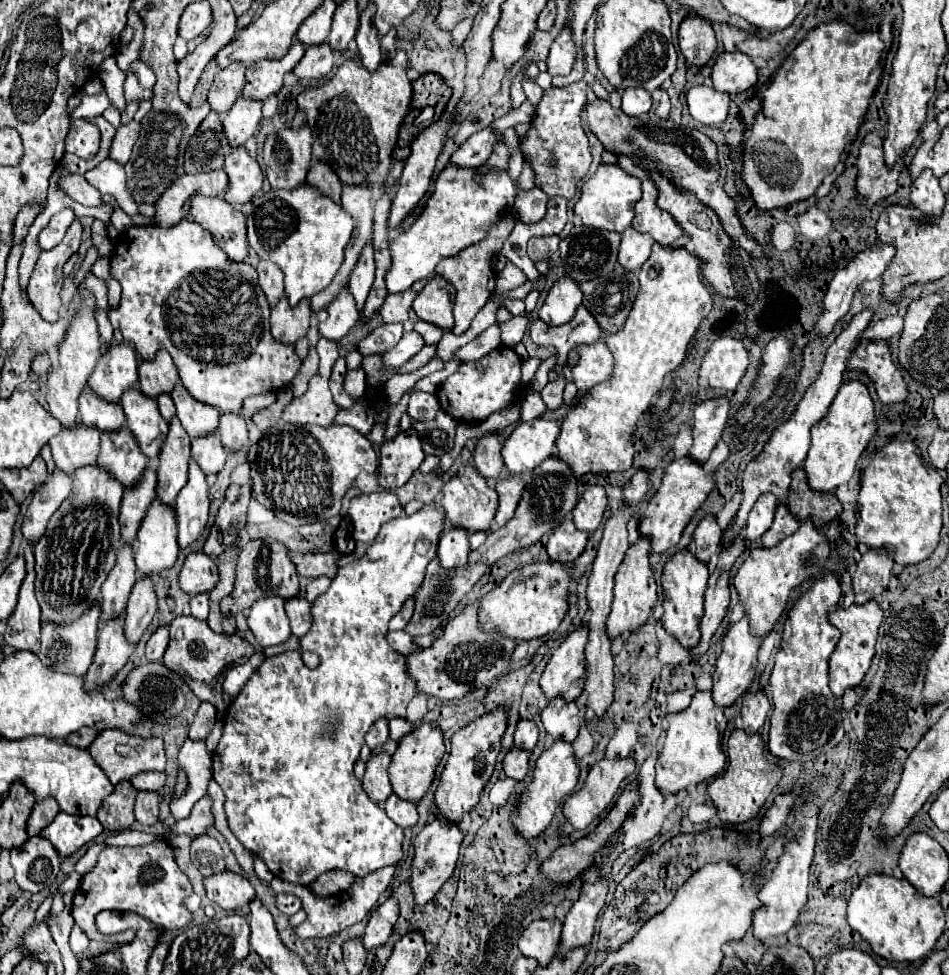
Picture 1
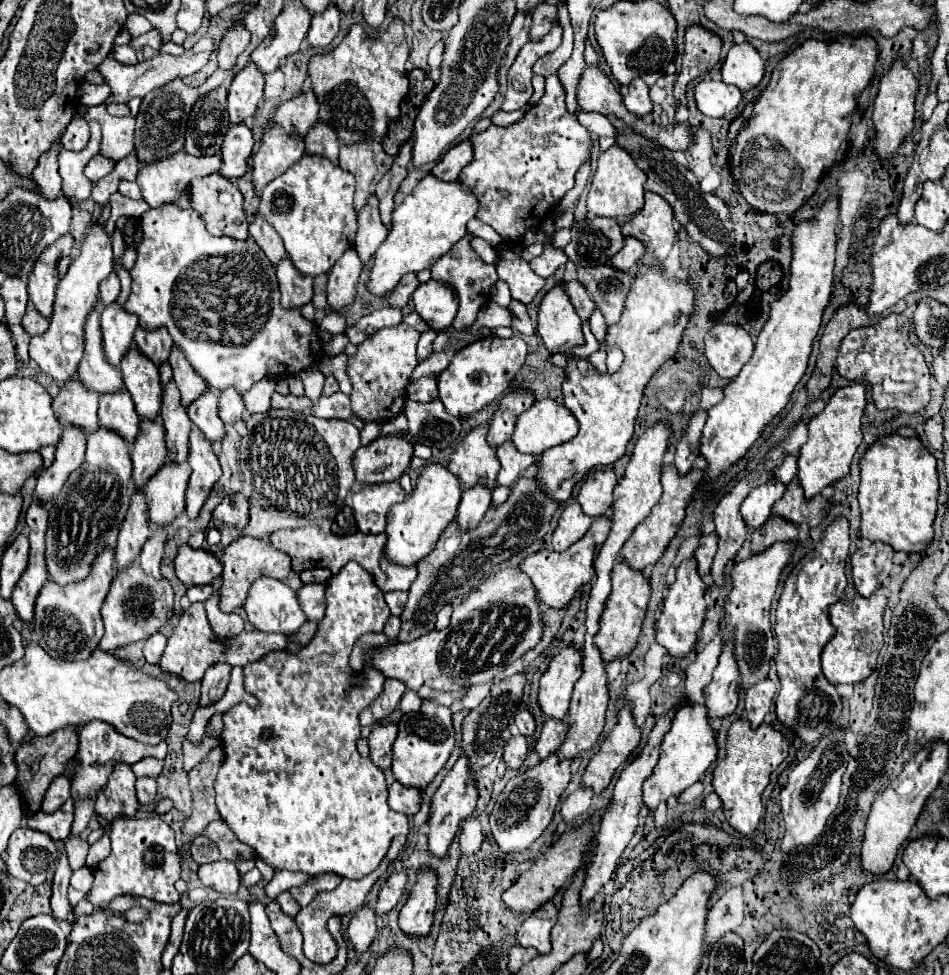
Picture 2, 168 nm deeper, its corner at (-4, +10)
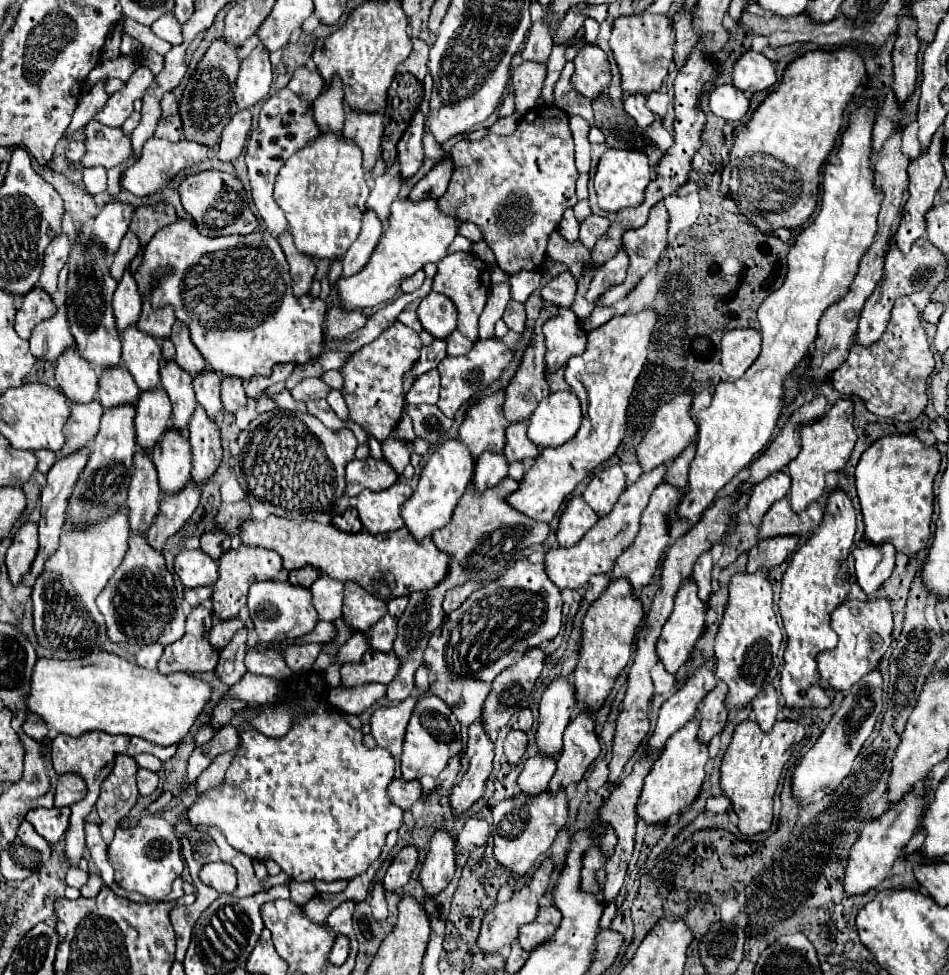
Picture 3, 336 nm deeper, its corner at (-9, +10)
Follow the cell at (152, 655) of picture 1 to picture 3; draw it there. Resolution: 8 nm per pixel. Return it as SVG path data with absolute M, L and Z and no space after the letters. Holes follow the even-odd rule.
M149 644L149 646L143 646L137 654L135 654L135 660L139 666L147 668L147 670L157 670L157 662L163 654L163 646L161 644Z

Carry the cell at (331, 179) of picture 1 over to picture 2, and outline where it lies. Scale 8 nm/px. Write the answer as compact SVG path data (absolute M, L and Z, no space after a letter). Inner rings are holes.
M318 122L304 138L304 144L308 156L320 156L320 158L330 158L330 162L338 162L340 142L328 124Z

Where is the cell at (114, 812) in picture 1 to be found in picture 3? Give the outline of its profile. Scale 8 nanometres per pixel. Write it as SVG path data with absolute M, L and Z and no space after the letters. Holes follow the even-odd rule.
M117 754L113 772L103 780L101 794L97 800L97 812L101 816L101 836L109 844L113 840L117 822L127 816L127 812L135 806L139 792L135 784L137 762L131 756Z

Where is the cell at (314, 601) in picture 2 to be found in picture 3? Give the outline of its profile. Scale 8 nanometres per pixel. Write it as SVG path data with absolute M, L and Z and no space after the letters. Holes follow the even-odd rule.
M321 574L313 586L313 606L319 614L319 620L337 620L343 614L343 586L345 582L337 582L325 574Z

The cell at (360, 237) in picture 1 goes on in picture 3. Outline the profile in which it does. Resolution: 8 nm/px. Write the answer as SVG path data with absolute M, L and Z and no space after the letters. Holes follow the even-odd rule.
M349 110L343 124L345 138L353 138L363 150L363 168L371 172L377 156L381 154L381 136L383 136L383 112L365 114Z

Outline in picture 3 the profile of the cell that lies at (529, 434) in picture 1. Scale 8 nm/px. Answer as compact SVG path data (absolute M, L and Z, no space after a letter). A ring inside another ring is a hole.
M571 390L551 392L529 418L529 438L541 446L569 442L581 426L579 398Z

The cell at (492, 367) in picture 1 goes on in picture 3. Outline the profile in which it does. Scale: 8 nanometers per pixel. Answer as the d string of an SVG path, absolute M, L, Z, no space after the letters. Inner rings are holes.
M477 340L465 356L445 356L437 366L441 374L441 392L437 402L439 410L447 418L453 418L461 404L469 402L477 394L483 394L491 386L491 382L495 382L501 376L503 368L511 362L511 358L513 352L499 340Z

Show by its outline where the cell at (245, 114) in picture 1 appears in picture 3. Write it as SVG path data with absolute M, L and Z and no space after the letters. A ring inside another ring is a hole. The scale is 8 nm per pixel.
M257 46L245 60L241 60L241 72L235 86L235 104L239 110L255 106L267 98L273 80L273 66L265 46Z

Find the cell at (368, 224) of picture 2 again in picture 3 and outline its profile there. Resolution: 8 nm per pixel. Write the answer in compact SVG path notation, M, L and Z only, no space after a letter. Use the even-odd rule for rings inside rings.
M397 160L387 168L387 172L383 176L379 176L371 188L369 200L367 200L367 208L375 210L377 216L381 218L381 222L385 222L389 218L389 208L391 202L397 198L399 188L403 184Z

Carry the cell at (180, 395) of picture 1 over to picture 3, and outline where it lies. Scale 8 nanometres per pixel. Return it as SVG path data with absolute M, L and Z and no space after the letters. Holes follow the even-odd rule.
M183 322L173 324L173 332L171 332L171 340L175 344L175 362L187 370L191 376L197 376L203 368L205 368L205 358L201 358L201 352L195 350L191 338L189 338L189 328Z

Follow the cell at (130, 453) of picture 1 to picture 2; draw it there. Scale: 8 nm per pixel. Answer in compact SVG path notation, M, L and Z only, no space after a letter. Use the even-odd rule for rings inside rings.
M126 390L120 394L104 394L100 396L100 408L98 408L100 426L114 430L132 446L136 442L136 436L140 432L140 416L136 414L136 408L132 406L132 398Z

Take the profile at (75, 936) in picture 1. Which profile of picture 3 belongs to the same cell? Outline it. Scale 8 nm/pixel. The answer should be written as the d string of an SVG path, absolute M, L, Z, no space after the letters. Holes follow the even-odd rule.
M89 870L89 880L87 880L87 884L81 888L81 894L87 896L87 898L93 898L93 896L97 896L97 892L99 892L101 886L103 886L101 876L99 876L97 872Z

